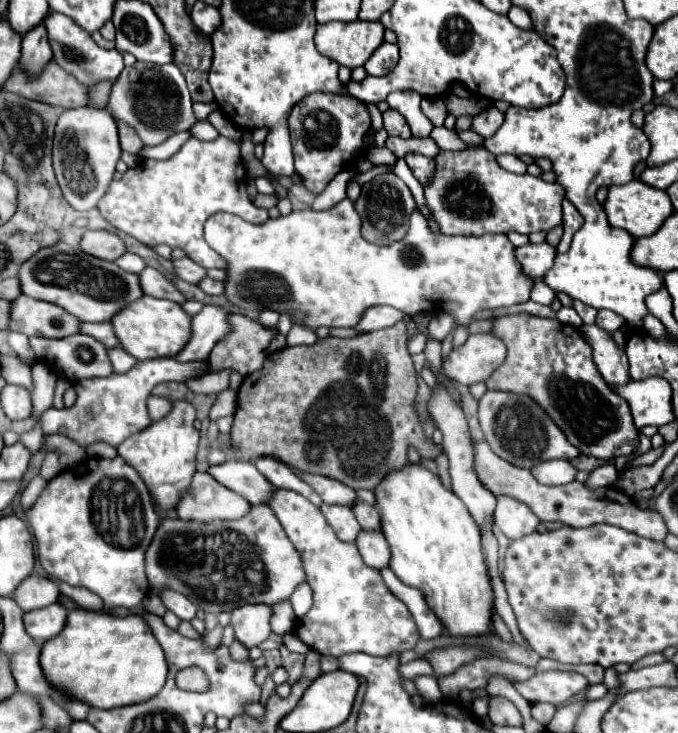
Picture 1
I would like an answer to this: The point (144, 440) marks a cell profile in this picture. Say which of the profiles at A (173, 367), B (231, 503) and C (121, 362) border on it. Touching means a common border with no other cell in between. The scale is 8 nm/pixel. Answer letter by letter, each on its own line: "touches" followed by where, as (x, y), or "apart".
A: touches (135, 434)
B: touches (185, 493)
C: apart

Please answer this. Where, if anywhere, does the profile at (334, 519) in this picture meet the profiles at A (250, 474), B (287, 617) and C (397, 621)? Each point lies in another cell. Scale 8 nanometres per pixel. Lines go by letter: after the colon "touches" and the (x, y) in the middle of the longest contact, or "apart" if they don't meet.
A: apart
B: apart
C: touches (333, 529)

